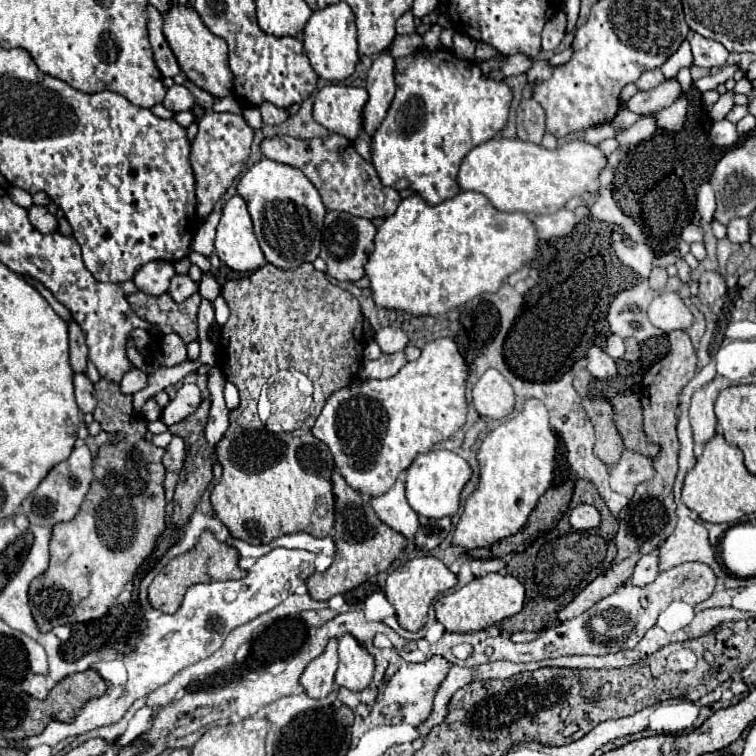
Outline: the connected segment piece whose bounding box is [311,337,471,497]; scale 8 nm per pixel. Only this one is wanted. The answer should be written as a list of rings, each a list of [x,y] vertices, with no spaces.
[[[435,339],[421,349],[421,357],[417,361],[409,361],[395,377],[367,379],[363,385],[351,383],[331,393],[311,431],[331,449],[335,467],[351,489],[371,497],[383,495],[419,453],[425,453],[435,443],[449,439],[465,423],[465,381],[469,377],[469,369],[471,367],[467,367],[453,339]]]

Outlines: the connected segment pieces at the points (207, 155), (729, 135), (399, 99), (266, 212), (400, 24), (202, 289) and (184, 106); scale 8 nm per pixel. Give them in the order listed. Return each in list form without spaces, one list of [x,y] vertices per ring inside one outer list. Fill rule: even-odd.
[[[205,113],[199,121],[199,131],[191,143],[191,167],[197,179],[197,215],[203,223],[213,205],[223,197],[227,187],[235,181],[249,159],[253,129],[241,115],[233,113]]]
[[[723,119],[723,121],[717,121],[711,129],[711,141],[717,145],[717,147],[733,147],[739,143],[739,135],[737,135],[737,129],[731,121]]]
[[[419,49],[409,57],[397,59],[395,81],[395,99],[387,111],[387,117],[371,137],[371,163],[377,169],[377,175],[383,185],[393,187],[397,191],[413,189],[429,205],[439,205],[441,201],[451,199],[459,193],[459,185],[455,179],[461,159],[473,147],[493,139],[505,127],[513,93],[503,81],[481,77],[479,67],[473,61],[455,57],[451,49]]]
[[[263,157],[241,175],[237,181],[237,193],[249,207],[257,241],[269,263],[279,269],[293,269],[317,259],[323,217],[327,211],[317,189],[307,177],[303,177],[303,173],[299,173],[299,169]]]
[[[411,11],[404,13],[396,23],[396,33],[400,35],[416,33],[414,15]]]
[[[203,273],[201,285],[199,285],[199,293],[201,293],[203,299],[209,299],[209,301],[215,301],[215,297],[221,293],[221,287],[213,279],[213,273]]]
[[[173,85],[171,89],[167,89],[167,95],[163,99],[163,107],[173,111],[173,113],[179,113],[179,111],[189,111],[195,103],[195,97],[191,95],[191,91],[183,85]]]

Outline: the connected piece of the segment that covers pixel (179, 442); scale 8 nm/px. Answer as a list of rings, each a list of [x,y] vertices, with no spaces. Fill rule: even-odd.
[[[173,437],[171,443],[165,447],[165,455],[163,455],[163,465],[165,471],[173,471],[179,473],[183,469],[183,461],[185,461],[185,443],[181,437]]]

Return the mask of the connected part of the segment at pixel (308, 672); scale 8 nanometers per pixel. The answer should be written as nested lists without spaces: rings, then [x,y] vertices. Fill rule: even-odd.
[[[331,637],[325,651],[315,657],[301,675],[301,685],[305,693],[313,699],[327,697],[335,685],[335,671],[337,671],[337,639]]]

